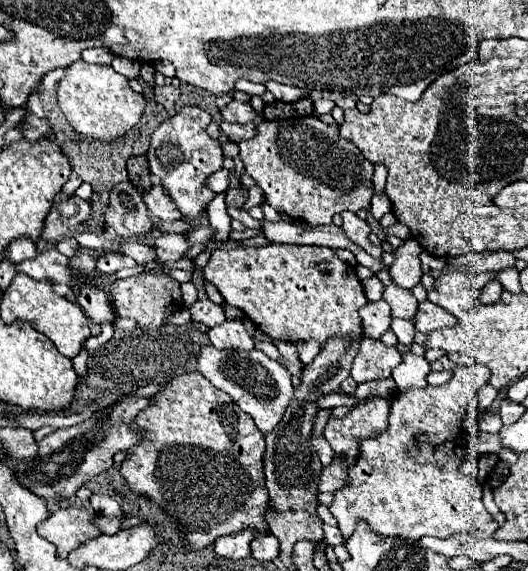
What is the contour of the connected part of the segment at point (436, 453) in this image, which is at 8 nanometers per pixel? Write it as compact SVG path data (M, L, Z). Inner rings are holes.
M472 365L454 369L454 377L446 385L440 387L426 385L422 389L398 391L392 395L386 431L382 431L378 437L362 439L360 455L356 463L348 469L348 481L342 489L334 493L334 501L330 505L330 513L336 517L344 541L350 539L350 535L354 533L358 519L364 519L370 527L374 523L376 533L384 537L420 539L424 535L432 535L446 539L460 531L468 531L484 539L492 537L492 533L498 529L498 523L482 503L482 485L478 483L476 477L464 475L458 469L460 467L458 449L464 445L464 441L472 441L474 435L478 433L476 427L478 413L474 413L468 407L468 399L474 397L474 391L486 385L486 381L488 381L488 367ZM406 449L416 449L418 455L410 457L408 453L404 453Z

